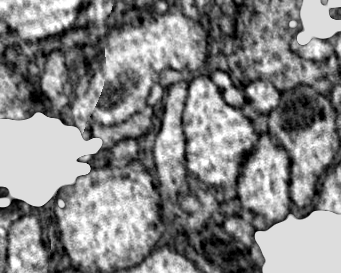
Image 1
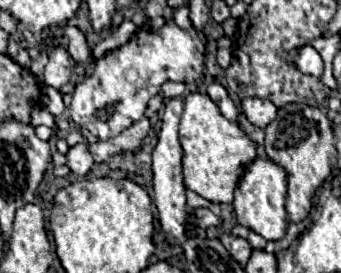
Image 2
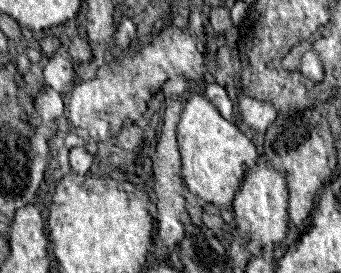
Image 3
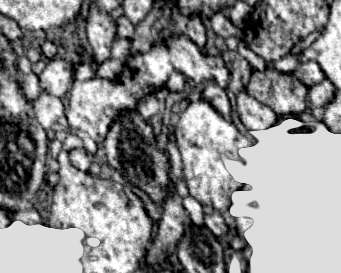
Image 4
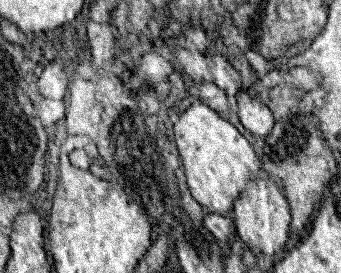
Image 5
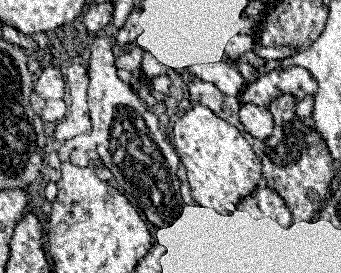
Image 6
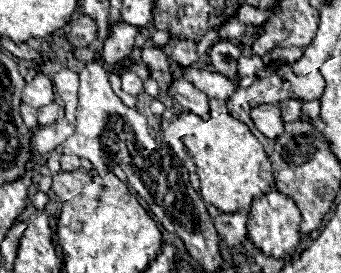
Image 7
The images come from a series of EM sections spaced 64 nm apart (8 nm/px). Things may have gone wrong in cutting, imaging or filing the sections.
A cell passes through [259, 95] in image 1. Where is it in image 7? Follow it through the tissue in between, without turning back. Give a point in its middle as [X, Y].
[267, 119]

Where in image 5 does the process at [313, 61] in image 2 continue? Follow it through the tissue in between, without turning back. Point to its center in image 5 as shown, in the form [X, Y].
[304, 79]

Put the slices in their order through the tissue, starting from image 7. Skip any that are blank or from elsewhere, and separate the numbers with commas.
7, 6, 5, 4, 3, 2, 1

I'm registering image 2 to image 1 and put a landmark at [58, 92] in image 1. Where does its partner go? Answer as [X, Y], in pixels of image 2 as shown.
[61, 79]

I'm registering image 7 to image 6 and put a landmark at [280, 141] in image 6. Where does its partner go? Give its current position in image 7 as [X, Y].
[290, 136]

